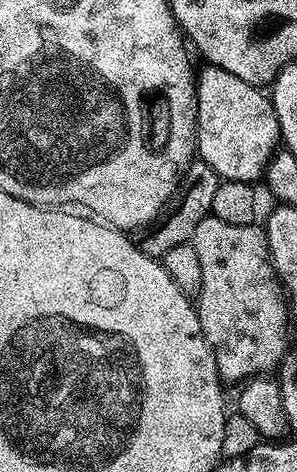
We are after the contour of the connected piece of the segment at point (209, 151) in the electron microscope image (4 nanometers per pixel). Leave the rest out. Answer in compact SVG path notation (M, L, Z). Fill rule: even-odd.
M203 65L202 71L197 71L196 85L198 88L198 144L196 154L201 161L207 162L219 176L228 182L257 183L266 173L266 165L275 150L280 146L278 121L274 111L274 103L266 98L261 89L250 86L244 80L224 72L219 66Z

